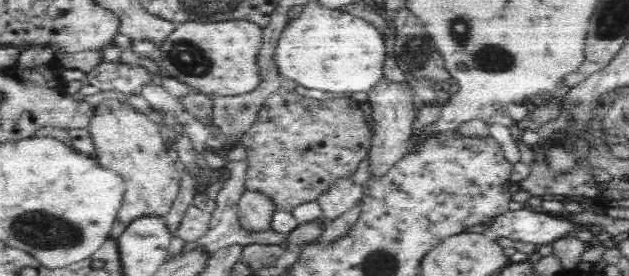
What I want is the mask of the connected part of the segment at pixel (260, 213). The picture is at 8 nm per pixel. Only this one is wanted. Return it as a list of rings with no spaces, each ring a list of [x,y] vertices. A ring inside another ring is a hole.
[[[246,189],[238,203],[240,224],[249,231],[269,229],[271,219],[271,200],[262,192]]]

